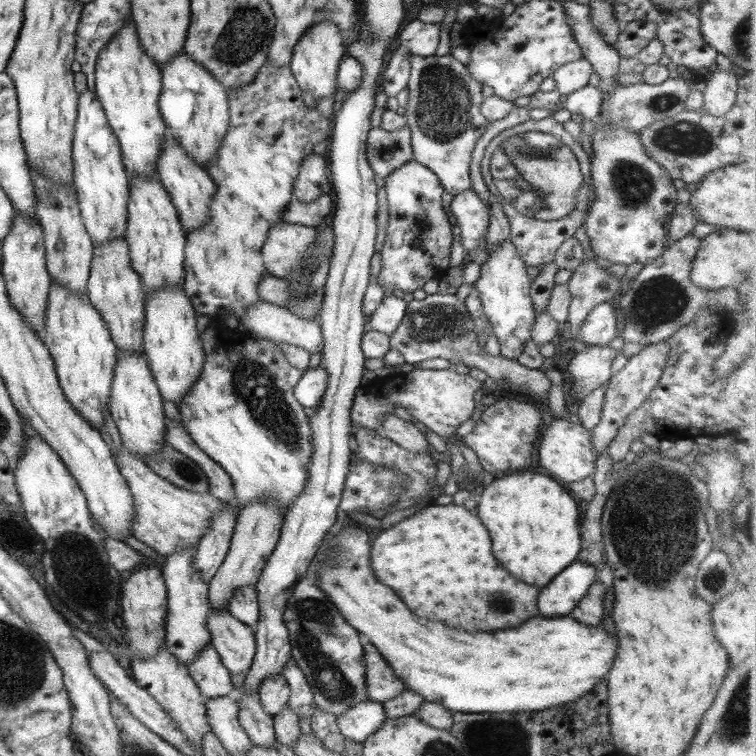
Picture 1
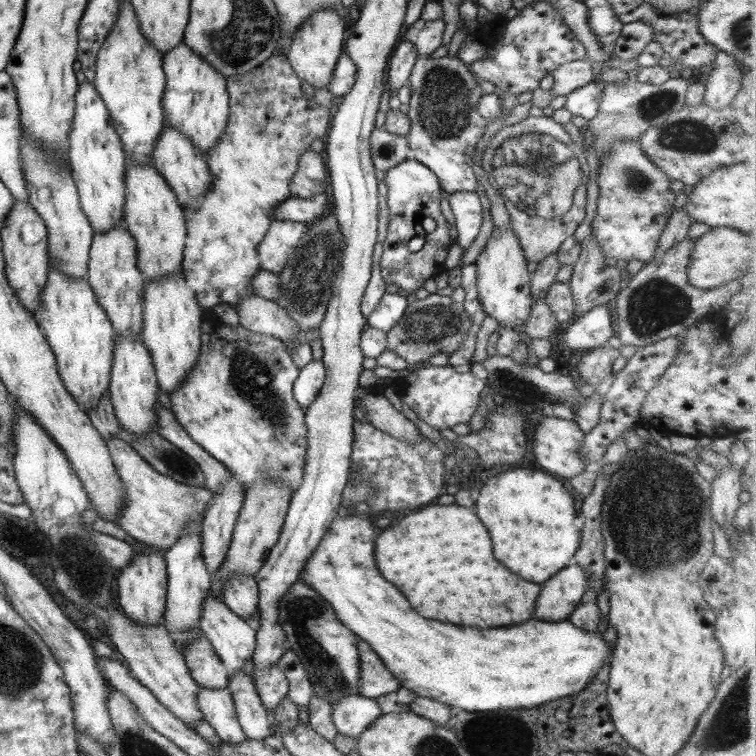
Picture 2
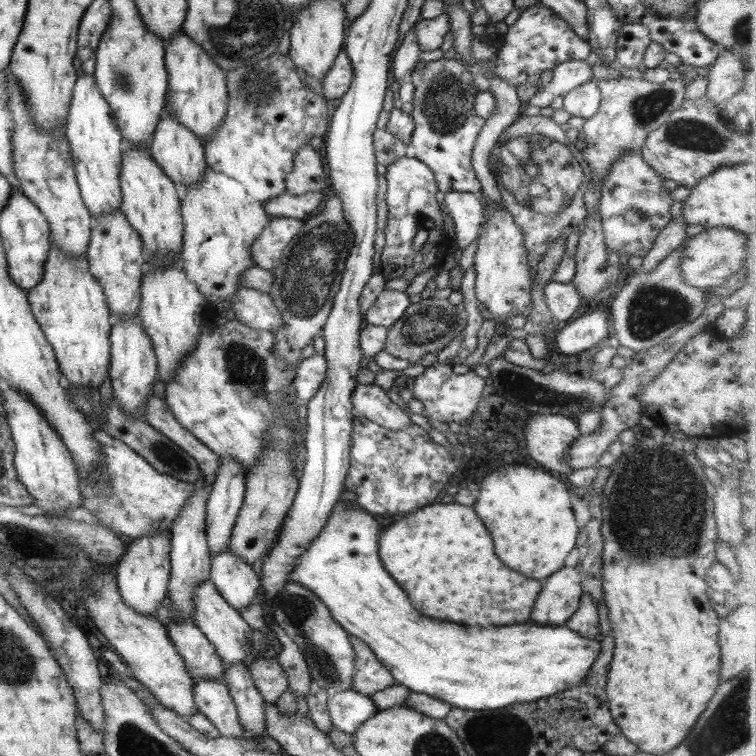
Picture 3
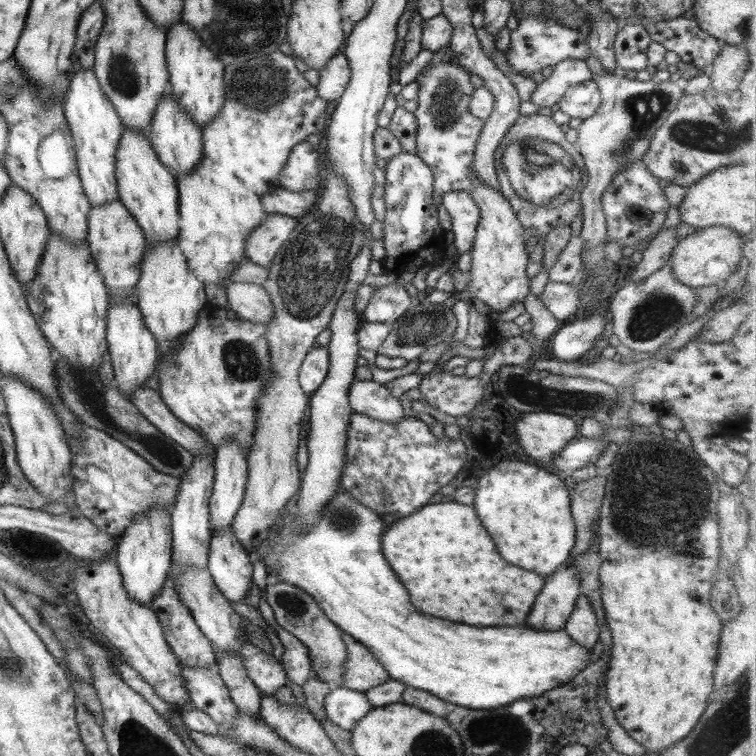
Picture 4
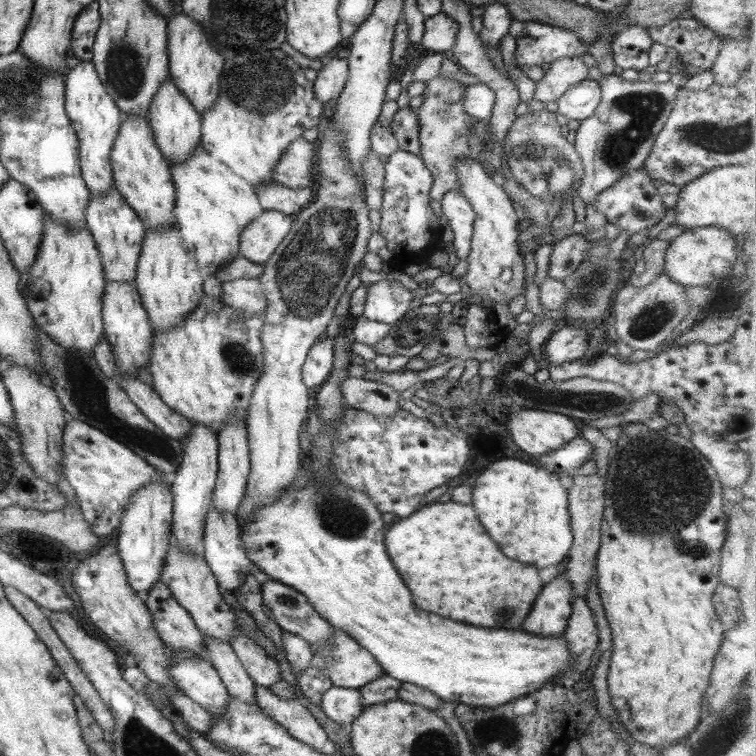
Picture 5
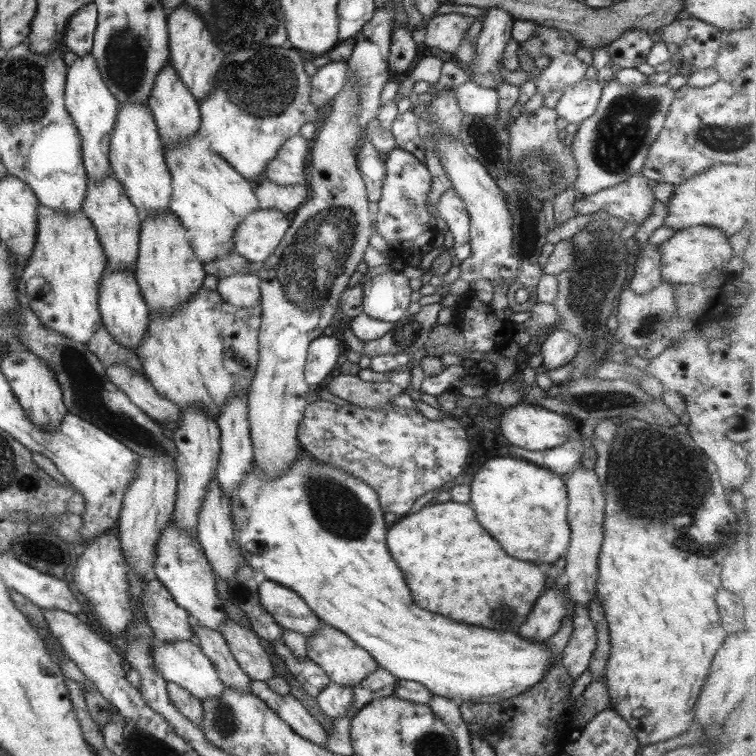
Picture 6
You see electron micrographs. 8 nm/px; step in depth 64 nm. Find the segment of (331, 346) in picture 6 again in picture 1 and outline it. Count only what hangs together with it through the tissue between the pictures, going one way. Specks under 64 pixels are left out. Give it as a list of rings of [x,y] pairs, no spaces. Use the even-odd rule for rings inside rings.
[[[319,365],[307,367],[293,387],[293,396],[302,407],[314,407],[321,402],[321,395],[327,386],[327,372]]]

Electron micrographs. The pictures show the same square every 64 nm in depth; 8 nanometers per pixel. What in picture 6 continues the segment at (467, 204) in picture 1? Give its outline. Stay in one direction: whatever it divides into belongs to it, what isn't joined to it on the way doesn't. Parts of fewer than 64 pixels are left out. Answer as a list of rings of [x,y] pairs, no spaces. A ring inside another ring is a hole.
[[[452,189],[445,190],[439,195],[434,208],[437,211],[437,217],[445,222],[448,232],[451,233],[454,241],[452,245],[454,258],[460,262],[466,260],[471,255],[468,234],[469,216],[461,200]]]

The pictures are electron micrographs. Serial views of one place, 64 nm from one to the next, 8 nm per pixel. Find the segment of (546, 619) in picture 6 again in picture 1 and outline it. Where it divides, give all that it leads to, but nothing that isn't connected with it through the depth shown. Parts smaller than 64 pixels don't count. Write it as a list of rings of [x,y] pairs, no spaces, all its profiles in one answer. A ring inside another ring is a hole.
[[[574,560],[555,575],[537,596],[539,616],[557,618],[569,614],[596,580],[595,568]]]

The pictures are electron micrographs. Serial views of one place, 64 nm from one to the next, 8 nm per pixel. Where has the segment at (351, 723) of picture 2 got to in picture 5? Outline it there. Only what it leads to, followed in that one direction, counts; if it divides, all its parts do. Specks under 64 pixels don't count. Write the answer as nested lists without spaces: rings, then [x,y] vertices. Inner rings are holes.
[[[331,686],[321,696],[318,706],[327,718],[348,728],[353,719],[359,717],[365,708],[360,701],[358,690]]]

